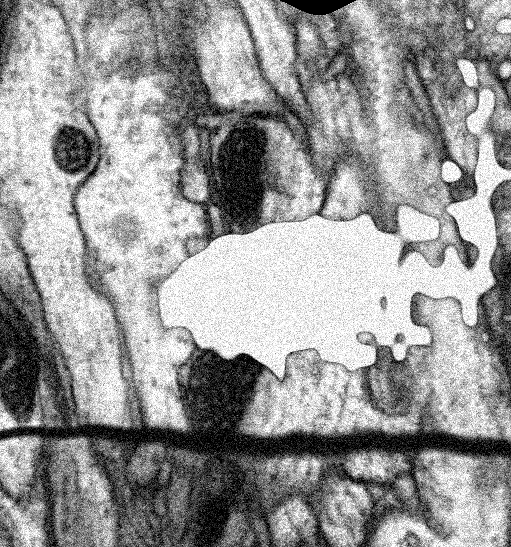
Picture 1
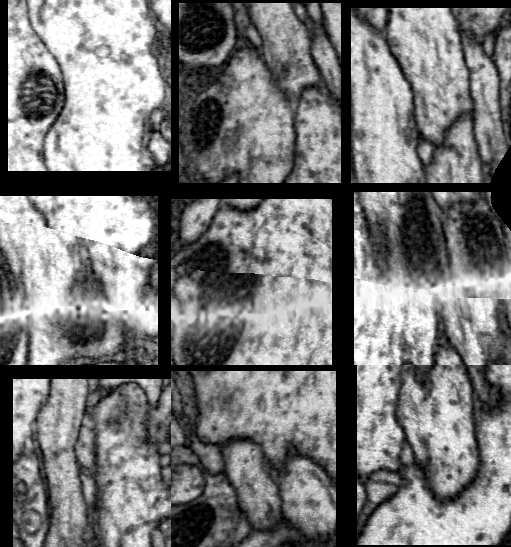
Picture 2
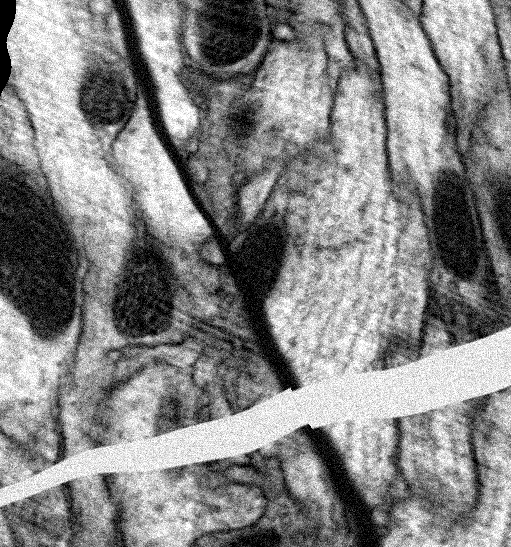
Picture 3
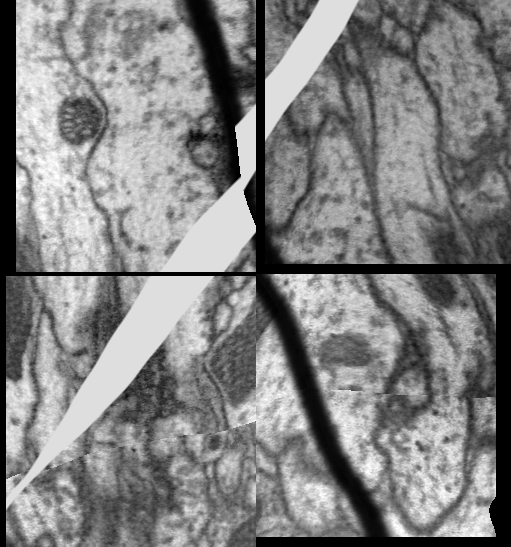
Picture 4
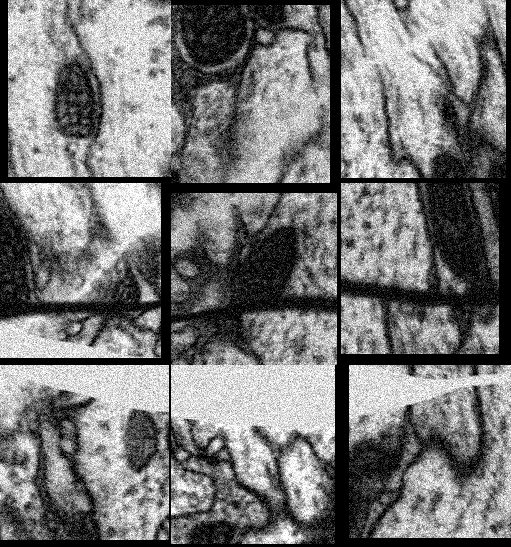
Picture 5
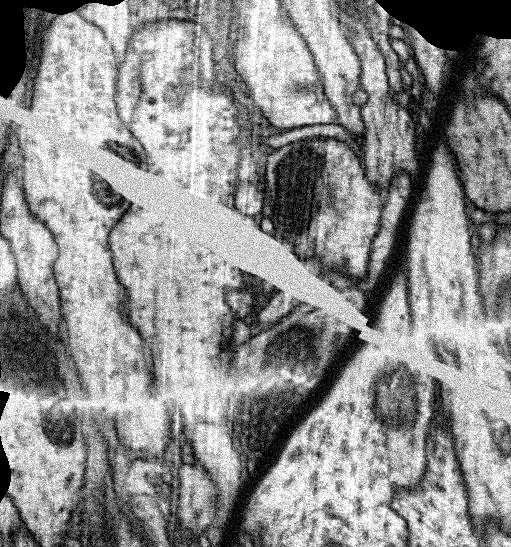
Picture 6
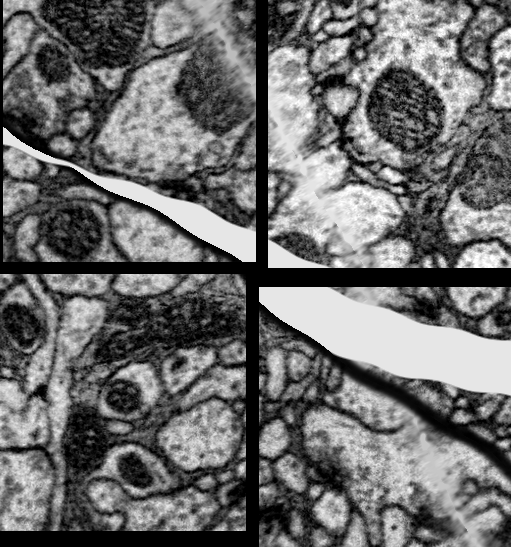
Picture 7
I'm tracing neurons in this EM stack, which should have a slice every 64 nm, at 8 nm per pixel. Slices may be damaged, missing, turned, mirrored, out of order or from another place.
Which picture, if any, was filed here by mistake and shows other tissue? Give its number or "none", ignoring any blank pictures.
7

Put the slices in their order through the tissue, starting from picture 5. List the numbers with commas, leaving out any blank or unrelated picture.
5, 3, 2, 4, 6, 1

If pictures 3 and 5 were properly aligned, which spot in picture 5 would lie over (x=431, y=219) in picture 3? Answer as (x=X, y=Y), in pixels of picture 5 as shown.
(x=427, y=204)

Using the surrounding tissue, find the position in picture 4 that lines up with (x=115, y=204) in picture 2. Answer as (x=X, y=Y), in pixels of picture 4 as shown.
(x=176, y=190)

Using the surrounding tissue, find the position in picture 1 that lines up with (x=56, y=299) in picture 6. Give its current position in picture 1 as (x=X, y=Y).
(x=26, y=266)

